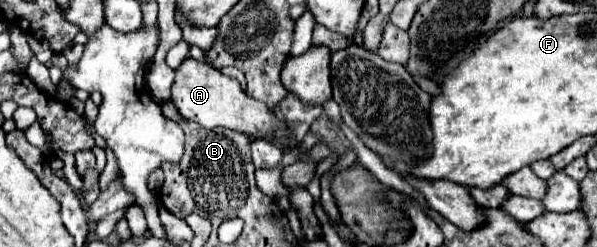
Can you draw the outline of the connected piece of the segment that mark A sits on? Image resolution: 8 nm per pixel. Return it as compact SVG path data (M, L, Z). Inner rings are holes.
M187 57L181 63L181 67L175 71L175 85L171 91L171 101L175 103L175 107L187 121L195 121L205 129L225 127L231 131L239 131L247 137L259 137L259 139L267 137L267 139L271 139L271 143L275 143L283 151L285 151L285 145L289 145L287 137L289 137L291 129L287 127L285 121L279 121L275 117L275 113L271 109L267 109L267 105L263 101L249 97L241 89L237 79L227 77L221 71L211 69L207 63L195 61L191 57Z

